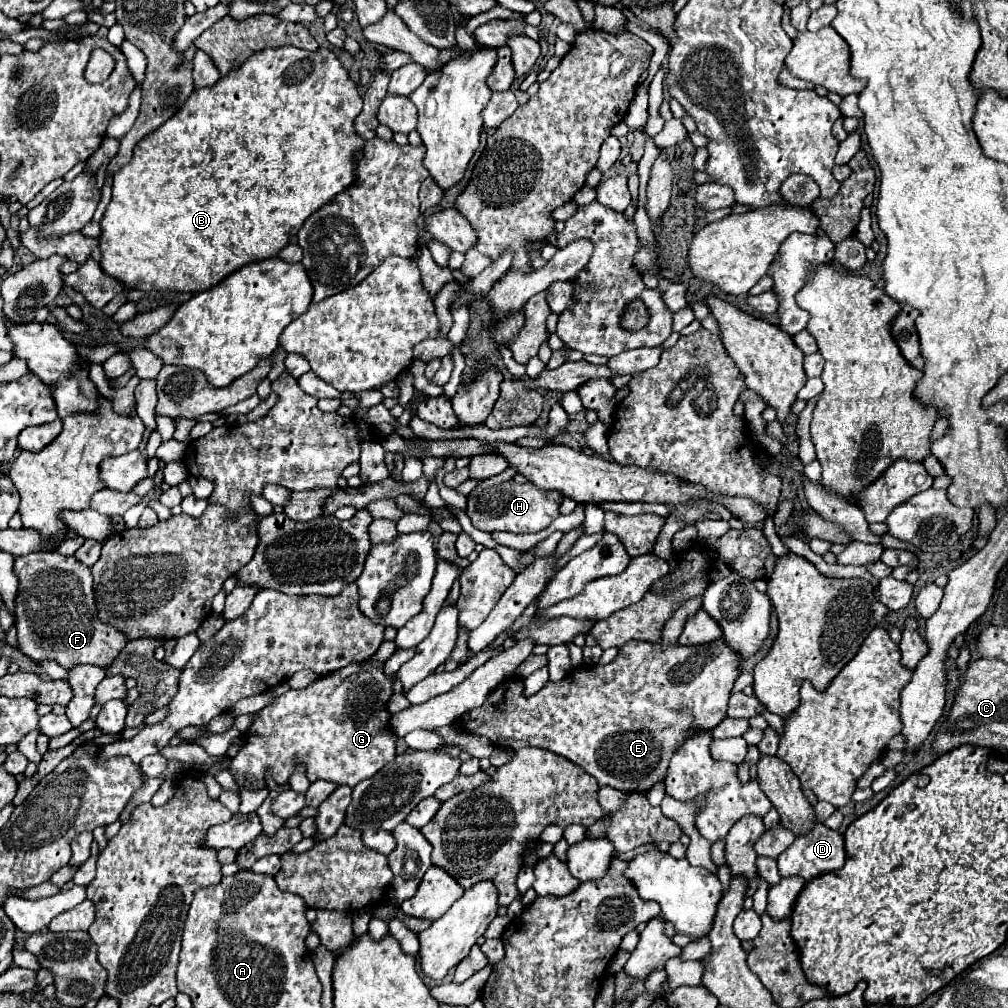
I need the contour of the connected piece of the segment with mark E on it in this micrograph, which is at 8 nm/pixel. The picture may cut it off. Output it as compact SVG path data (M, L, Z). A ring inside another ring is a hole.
M721 637L717 641L711 641L711 643L705 643L705 645L689 645L689 647L681 647L677 645L675 649L651 649L645 641L627 641L623 647L619 647L619 653L617 657L607 663L607 665L579 665L577 669L573 669L565 679L561 681L547 681L535 695L523 695L525 691L525 679L521 677L511 677L507 681L503 681L501 685L497 685L485 699L485 703L477 709L471 709L467 713L463 713L461 717L457 717L455 721L461 725L461 729L465 733L475 733L475 735L487 735L491 739L493 745L497 747L511 747L511 749L521 749L521 747L541 747L541 749L547 749L551 753L557 753L557 755L563 755L567 757L569 761L573 761L575 765L579 765L583 771L587 771L591 777L597 779L597 783L603 787L603 785L609 785L613 789L619 789L619 791L629 791L629 789L639 789L639 791L647 791L651 785L655 785L659 779L665 777L665 771L667 771L667 761L671 759L671 753L675 753L675 749L683 743L683 737L687 737L685 733L689 729L701 729L701 721L695 723L693 715L697 715L699 719L703 717L703 729L713 729L715 725L719 725L719 721L723 721L725 717L725 711L727 711L727 701L729 701L729 695L731 695L731 689L733 689L733 683L735 679L741 675L741 663L739 663L739 653Z

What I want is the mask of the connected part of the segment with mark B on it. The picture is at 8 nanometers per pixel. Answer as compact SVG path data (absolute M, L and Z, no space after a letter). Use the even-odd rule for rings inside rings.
M279 47L265 49L251 55L245 63L231 69L215 85L205 89L195 89L185 105L167 123L155 129L147 139L139 141L133 151L133 159L113 177L113 199L101 219L101 269L127 283L135 289L175 289L175 291L205 291L217 285L223 277L237 271L245 263L267 259L277 255L285 245L289 245L295 233L301 229L303 221L319 207L329 203L337 193L353 185L353 153L361 147L359 137L353 131L353 119L361 109L361 97L357 93L355 81L343 69L333 51L319 47L317 51L303 51L299 47Z

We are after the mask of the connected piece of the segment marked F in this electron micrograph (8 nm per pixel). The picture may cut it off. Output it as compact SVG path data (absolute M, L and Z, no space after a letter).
M57 551L29 553L23 557L15 557L13 571L19 579L19 591L15 597L15 627L19 651L29 657L31 637L31 649L35 641L37 661L55 659L65 669L77 663L93 663L99 667L107 667L119 655L127 639L115 633L111 625L103 625L99 619L95 619L91 571L87 565L77 561L77 557L65 557Z

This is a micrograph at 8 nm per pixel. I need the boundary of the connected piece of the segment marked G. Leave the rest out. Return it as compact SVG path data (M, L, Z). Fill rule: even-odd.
M369 659L369 661L365 661L365 663L351 663L351 665L343 667L343 669L337 669L337 671L333 671L333 673L327 673L327 675L315 679L315 681L309 683L305 689L289 689L285 695L277 697L273 703L269 703L267 707L263 707L263 709L257 711L257 713L253 713L253 723L251 723L249 729L243 733L243 747L241 747L241 751L231 759L231 769L229 769L229 771L243 775L243 777L247 779L247 787L245 787L245 789L251 789L251 791L265 789L265 787L267 787L267 781L265 781L267 775L271 775L277 783L287 783L297 765L305 765L305 773L307 773L307 779L309 779L309 781L325 779L325 781L337 783L337 785L351 785L351 787L355 787L359 781L363 781L363 779L375 775L383 765L387 765L389 761L393 761L395 755L397 755L397 753L395 753L395 741L397 741L397 737L395 737L395 733L391 733L391 713L387 711L387 705L389 705L389 701L391 701L391 697L393 697L393 683L397 681L397 675L385 675L385 673L383 673L383 665L385 665L383 661L375 661L375 659Z

